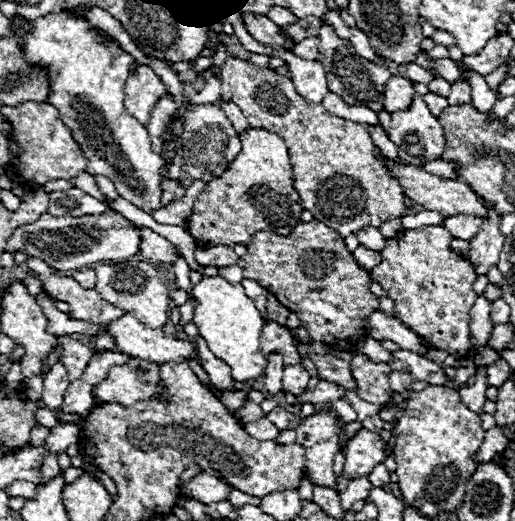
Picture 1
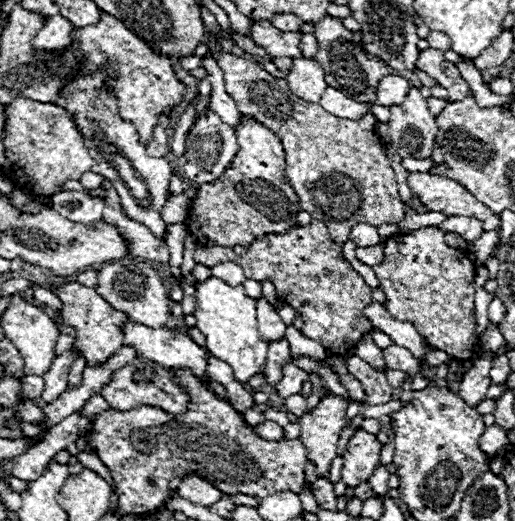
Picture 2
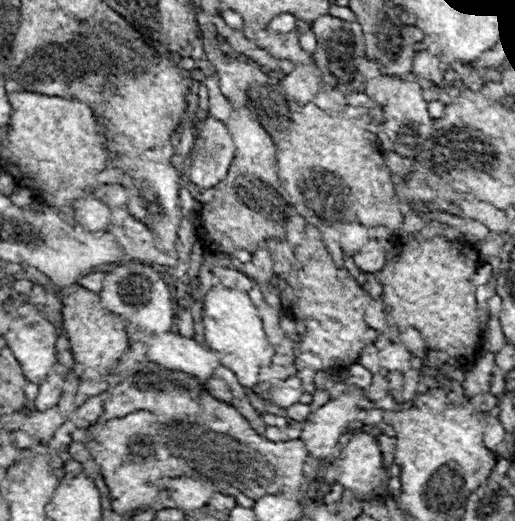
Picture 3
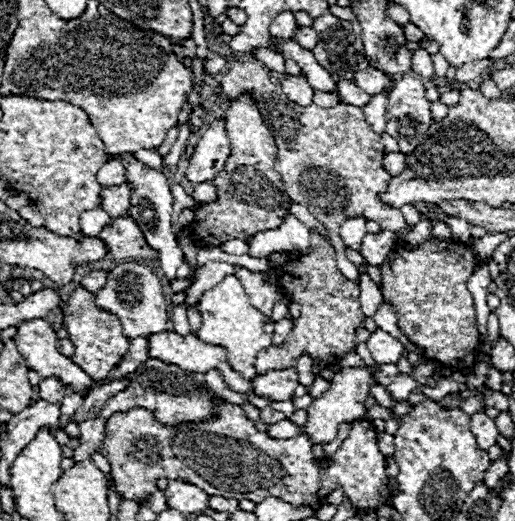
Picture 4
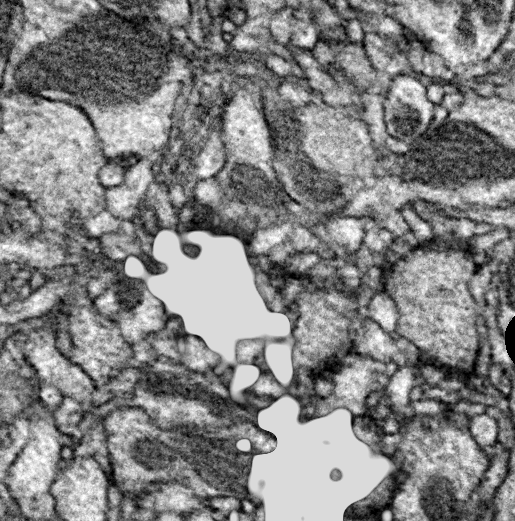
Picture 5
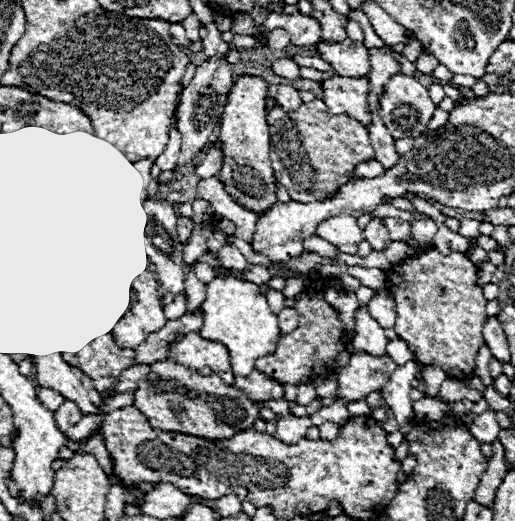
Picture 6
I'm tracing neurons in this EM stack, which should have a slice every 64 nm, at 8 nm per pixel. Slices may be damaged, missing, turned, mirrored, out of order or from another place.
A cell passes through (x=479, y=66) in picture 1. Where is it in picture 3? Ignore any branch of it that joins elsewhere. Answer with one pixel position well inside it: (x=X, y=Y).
(x=495, y=57)

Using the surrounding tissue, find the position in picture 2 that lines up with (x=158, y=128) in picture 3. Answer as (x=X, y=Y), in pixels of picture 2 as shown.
(x=155, y=127)

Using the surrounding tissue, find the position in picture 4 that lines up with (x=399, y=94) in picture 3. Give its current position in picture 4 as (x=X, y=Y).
(x=401, y=93)

